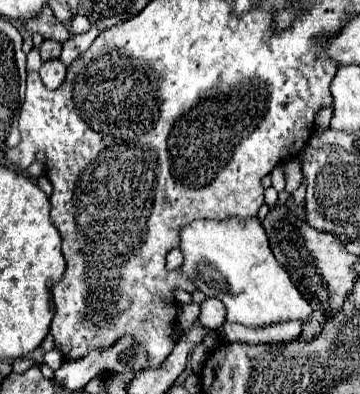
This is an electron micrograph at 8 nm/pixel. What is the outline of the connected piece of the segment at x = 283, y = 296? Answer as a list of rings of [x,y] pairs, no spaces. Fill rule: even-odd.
[[[198,219],[182,229],[180,239],[180,251],[184,253],[182,271],[206,297],[216,297],[224,303],[226,323],[258,329],[284,321],[300,321],[304,325],[312,317],[312,307],[272,255],[268,237],[258,219],[246,223],[238,219],[224,223]]]

